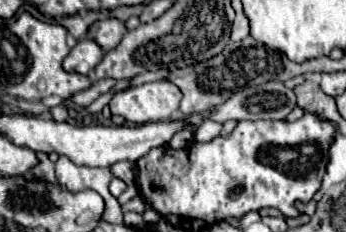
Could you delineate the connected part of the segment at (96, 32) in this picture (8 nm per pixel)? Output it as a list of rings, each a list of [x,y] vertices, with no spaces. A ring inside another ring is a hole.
[[[105,19],[105,21],[95,21],[89,27],[89,35],[91,39],[103,49],[103,51],[111,51],[123,37],[125,27],[121,21],[117,19]]]

